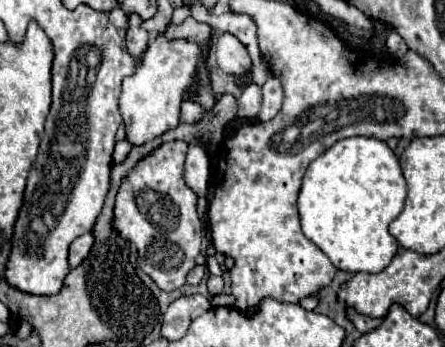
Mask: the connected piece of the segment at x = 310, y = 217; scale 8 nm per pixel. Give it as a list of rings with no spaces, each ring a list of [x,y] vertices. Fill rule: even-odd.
[[[344,138],[320,154],[306,170],[302,188],[298,194],[298,212],[302,232],[312,240],[330,262],[344,272],[370,272],[376,274],[390,264],[398,252],[398,242],[390,236],[388,224],[402,212],[406,198],[406,180],[398,156],[378,138]]]

